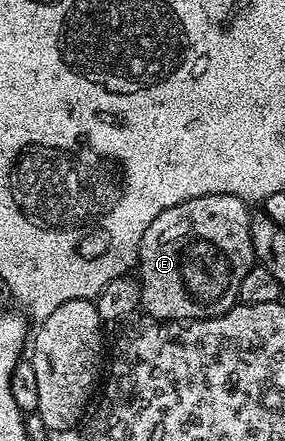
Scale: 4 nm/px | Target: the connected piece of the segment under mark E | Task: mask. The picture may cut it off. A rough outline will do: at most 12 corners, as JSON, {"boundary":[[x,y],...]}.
{"boundary":[[197,196],[161,212],[139,249],[141,306],[165,322],[216,318],[233,282],[191,246],[235,228]]}

